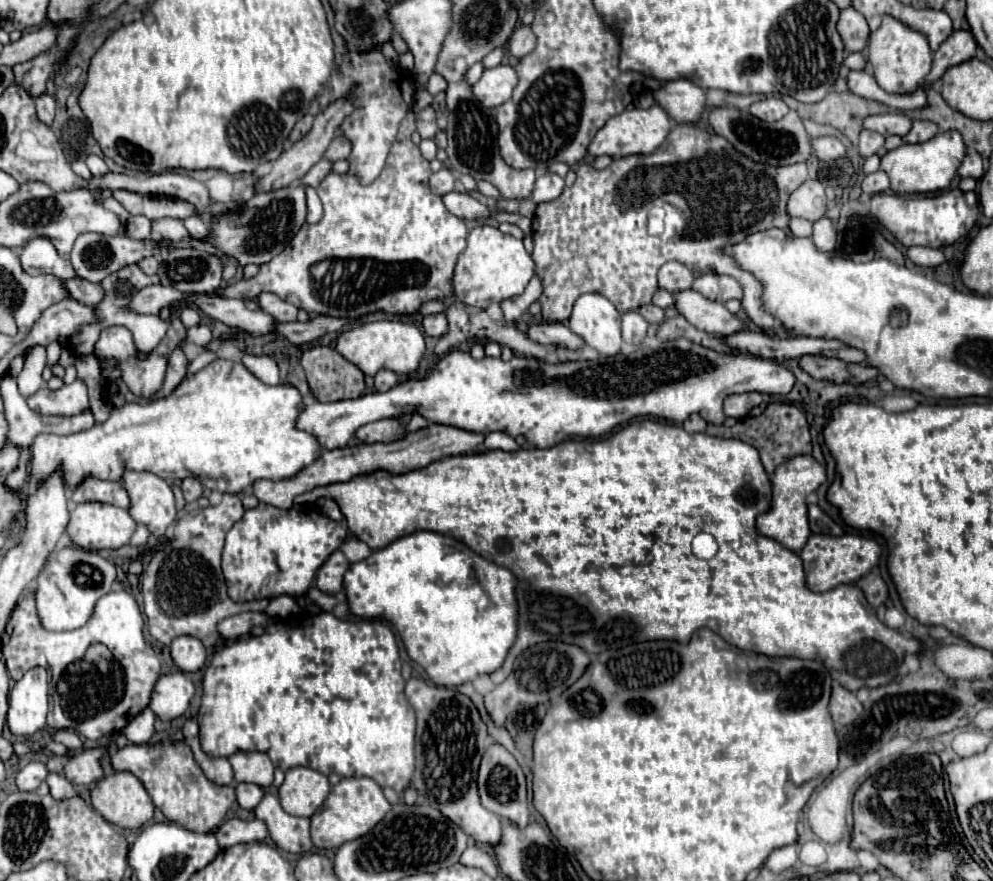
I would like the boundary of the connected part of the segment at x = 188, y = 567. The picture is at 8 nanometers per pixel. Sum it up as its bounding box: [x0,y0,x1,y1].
[141,495,271,647]

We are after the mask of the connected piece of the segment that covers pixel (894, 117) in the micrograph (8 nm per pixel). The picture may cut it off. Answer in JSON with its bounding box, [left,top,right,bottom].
[865,113,911,137]

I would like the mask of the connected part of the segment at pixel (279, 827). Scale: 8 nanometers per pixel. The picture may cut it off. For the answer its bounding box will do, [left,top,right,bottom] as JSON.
[253,793,313,853]

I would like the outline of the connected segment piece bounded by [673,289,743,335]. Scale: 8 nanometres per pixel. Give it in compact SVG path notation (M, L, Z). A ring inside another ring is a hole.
M693 289L675 291L673 305L679 311L679 315L683 315L691 325L695 325L701 331L719 335L743 331L743 323L739 321L739 317L729 313L723 303L709 301Z

